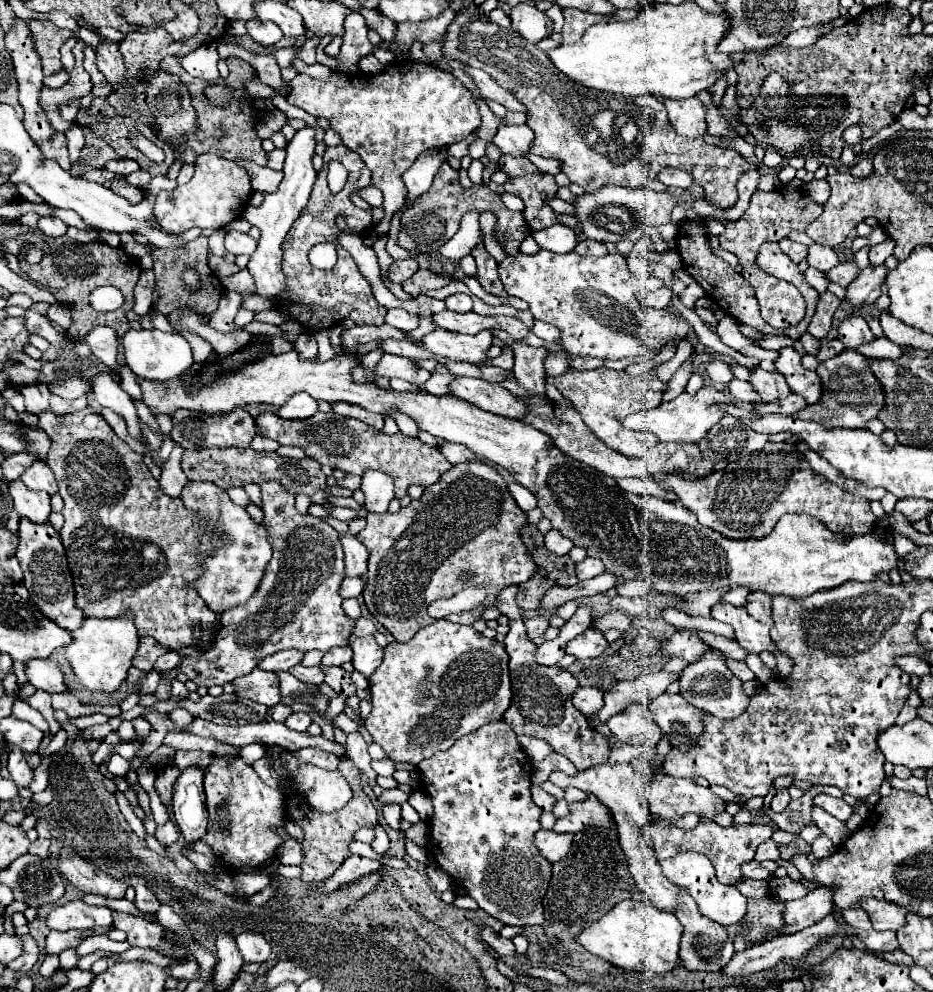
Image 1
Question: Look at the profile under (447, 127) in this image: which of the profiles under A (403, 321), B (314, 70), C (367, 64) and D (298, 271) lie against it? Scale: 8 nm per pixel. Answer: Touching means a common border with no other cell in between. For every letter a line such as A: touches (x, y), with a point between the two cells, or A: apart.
A: apart
B: touches (315, 77)
C: touches (373, 74)
D: touches (361, 158)

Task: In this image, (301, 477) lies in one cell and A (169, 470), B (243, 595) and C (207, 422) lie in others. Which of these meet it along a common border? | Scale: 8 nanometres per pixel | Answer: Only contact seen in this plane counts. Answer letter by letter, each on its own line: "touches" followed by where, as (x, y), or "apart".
A: touches (181, 467)
B: touches (210, 483)
C: touches (215, 447)

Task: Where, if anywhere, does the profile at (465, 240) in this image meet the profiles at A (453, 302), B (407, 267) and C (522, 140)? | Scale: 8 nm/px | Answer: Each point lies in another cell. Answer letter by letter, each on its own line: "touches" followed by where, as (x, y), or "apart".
A: apart
B: apart
C: apart

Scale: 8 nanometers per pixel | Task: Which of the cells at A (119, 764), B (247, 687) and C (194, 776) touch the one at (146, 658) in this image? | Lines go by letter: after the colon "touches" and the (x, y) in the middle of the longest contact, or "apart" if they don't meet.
A: apart
B: apart
C: apart

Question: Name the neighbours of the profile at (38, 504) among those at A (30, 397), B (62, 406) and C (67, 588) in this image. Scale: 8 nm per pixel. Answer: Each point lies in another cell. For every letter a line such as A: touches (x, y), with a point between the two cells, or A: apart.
A: apart
B: apart
C: touches (33, 521)

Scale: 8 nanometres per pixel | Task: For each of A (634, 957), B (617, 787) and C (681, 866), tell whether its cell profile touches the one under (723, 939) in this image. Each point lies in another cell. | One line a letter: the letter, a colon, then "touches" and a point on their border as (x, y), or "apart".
A: touches (681, 935)
B: touches (679, 899)
C: touches (698, 908)

